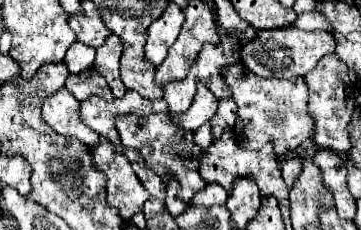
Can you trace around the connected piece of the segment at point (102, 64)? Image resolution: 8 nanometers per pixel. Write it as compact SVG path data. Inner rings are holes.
M110 34L106 38L106 42L96 48L96 60L94 60L94 68L98 70L98 74L102 74L106 78L106 82L112 88L112 94L116 98L122 98L126 92L126 86L120 82L120 74L118 74L120 50L122 50L120 38L116 38L116 34Z

